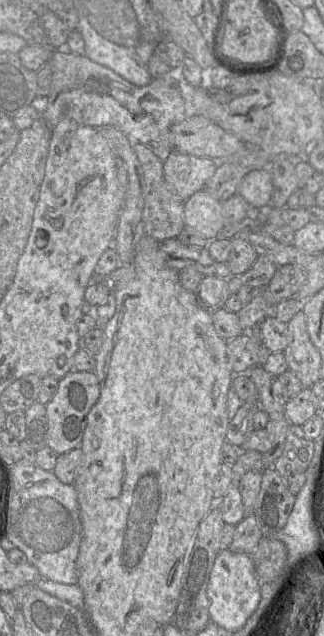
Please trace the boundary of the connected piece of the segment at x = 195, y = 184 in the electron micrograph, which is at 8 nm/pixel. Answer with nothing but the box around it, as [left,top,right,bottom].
[163,150,218,201]

